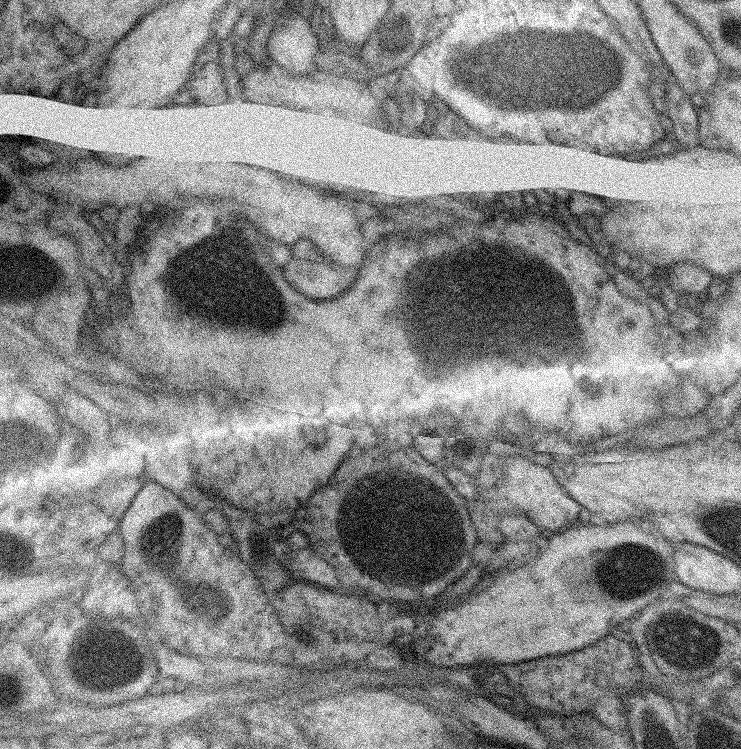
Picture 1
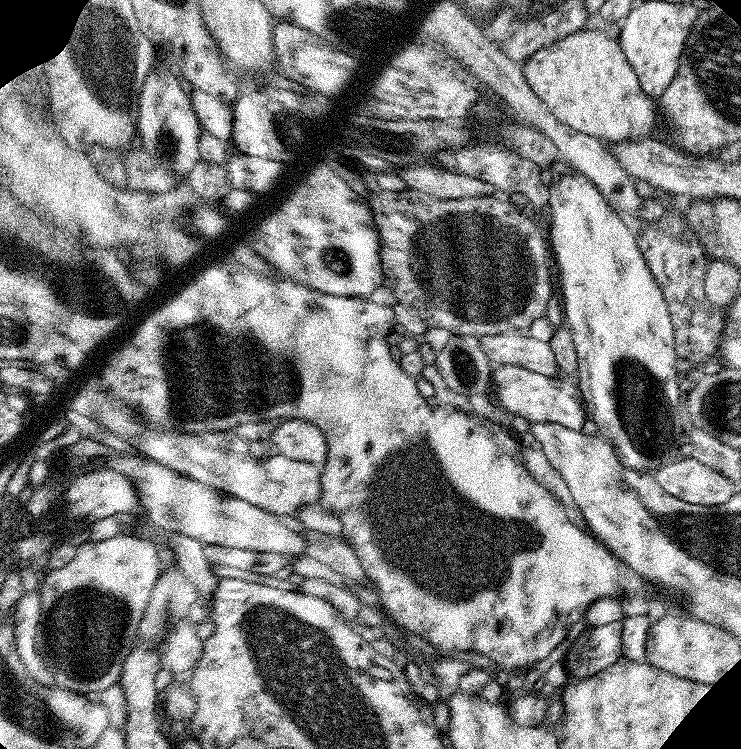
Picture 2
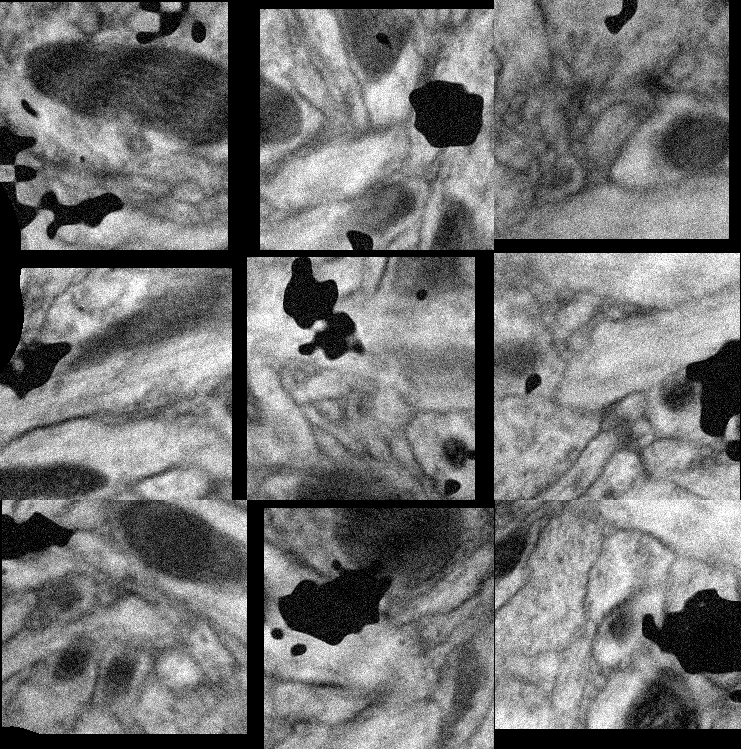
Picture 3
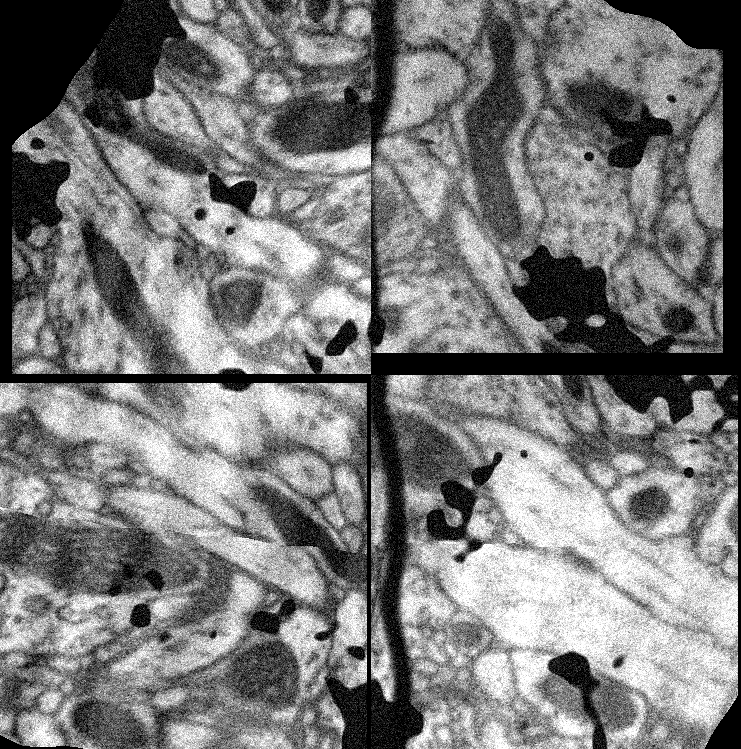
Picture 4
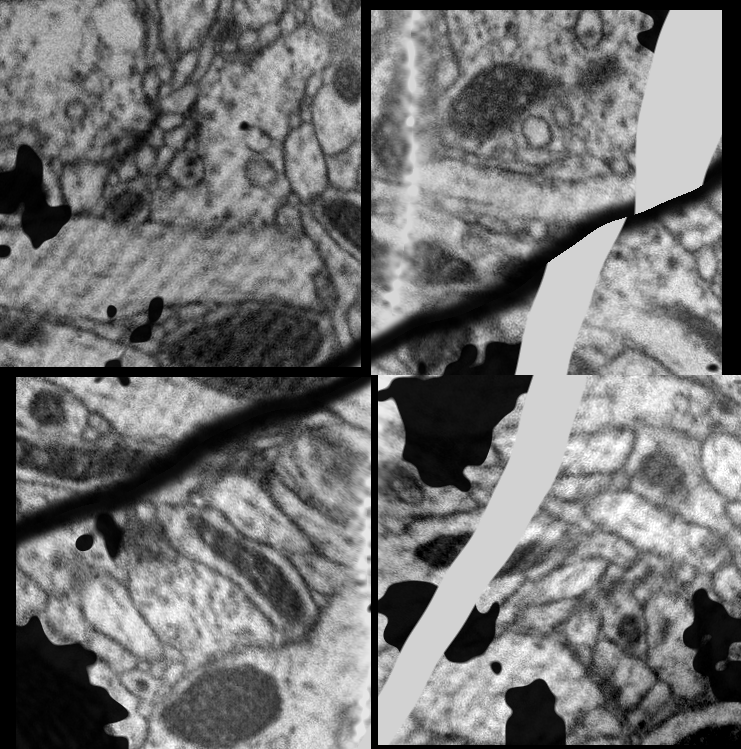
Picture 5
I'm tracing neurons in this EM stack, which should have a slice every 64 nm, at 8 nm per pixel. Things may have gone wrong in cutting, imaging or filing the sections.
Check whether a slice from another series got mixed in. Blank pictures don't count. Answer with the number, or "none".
none

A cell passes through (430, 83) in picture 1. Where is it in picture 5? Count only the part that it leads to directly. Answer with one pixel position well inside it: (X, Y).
(512, 17)

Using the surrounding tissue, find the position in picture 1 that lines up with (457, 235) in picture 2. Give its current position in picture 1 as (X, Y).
(366, 540)

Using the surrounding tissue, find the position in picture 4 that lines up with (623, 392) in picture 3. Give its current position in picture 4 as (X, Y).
(586, 480)

